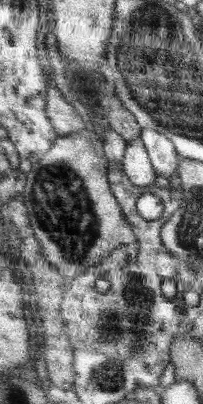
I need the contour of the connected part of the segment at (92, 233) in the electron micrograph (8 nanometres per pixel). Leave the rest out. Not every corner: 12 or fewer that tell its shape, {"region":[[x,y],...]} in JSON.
{"region":[[56,140],[24,196],[68,280],[138,240],[105,142]]}

